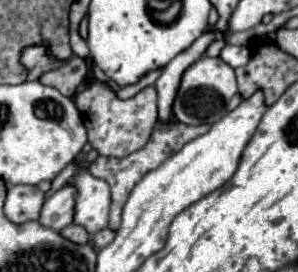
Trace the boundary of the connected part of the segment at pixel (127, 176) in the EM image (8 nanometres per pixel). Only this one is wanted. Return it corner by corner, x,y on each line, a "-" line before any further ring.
159,120
159,122
155,124
153,132
151,132
149,142
147,142
141,150
137,150
137,152
133,152
133,154
129,154
129,156
123,156
123,158
97,156
97,160
93,160
93,162
89,164
89,172
91,172
93,176
105,180
105,182
111,186
111,192
113,192
113,204
111,204
113,208
111,208
111,216
109,216
109,228
111,228
111,230
117,230
117,228
119,228
119,224
121,224
121,208
125,206
125,200
127,200
129,192
135,188
135,184
137,184
147,172
159,168
169,156
173,156
175,152
179,152
187,142
191,142
193,138
205,134
207,130
209,130
207,124
189,126
189,124
181,124
181,122
175,122
175,120
171,120
171,122

